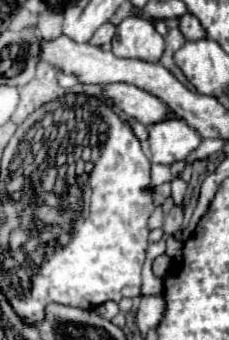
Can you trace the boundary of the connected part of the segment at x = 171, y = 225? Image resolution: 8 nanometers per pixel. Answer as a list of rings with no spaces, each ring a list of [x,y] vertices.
[[[182,205],[180,207],[174,207],[166,219],[164,219],[164,233],[168,235],[174,235],[176,231],[182,229]]]

